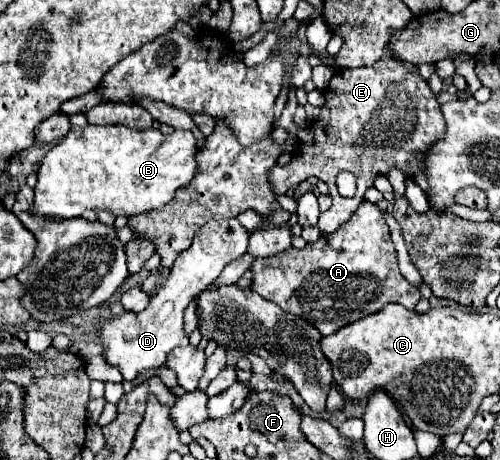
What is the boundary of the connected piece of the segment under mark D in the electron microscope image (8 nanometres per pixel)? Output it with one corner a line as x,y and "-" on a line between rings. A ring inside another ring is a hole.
236,219
224,221
208,221
198,229
190,249
186,249
166,281
158,287
158,295
152,297
150,305
142,313
124,311
122,315
108,315
96,321
90,331
90,339
104,347
104,361
116,367
126,381
134,381
140,371
162,367
166,357
180,345
188,345
188,337
184,333
184,309
200,291
206,289
210,281
214,281
226,263
240,259
248,247
248,231

